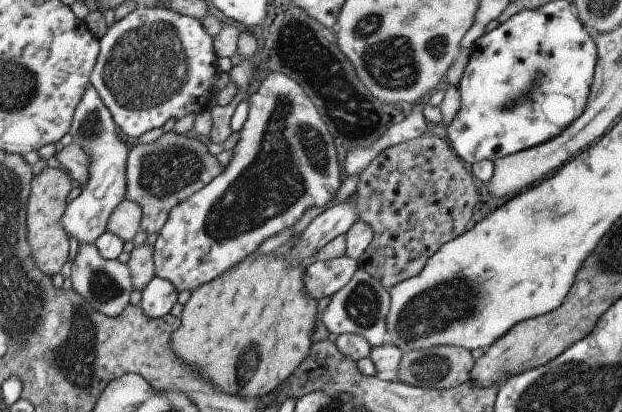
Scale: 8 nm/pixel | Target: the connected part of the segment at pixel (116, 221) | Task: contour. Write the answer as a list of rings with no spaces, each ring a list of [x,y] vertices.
[[[123,199],[109,214],[105,230],[120,237],[124,243],[140,230],[141,214],[141,208],[137,204]]]

